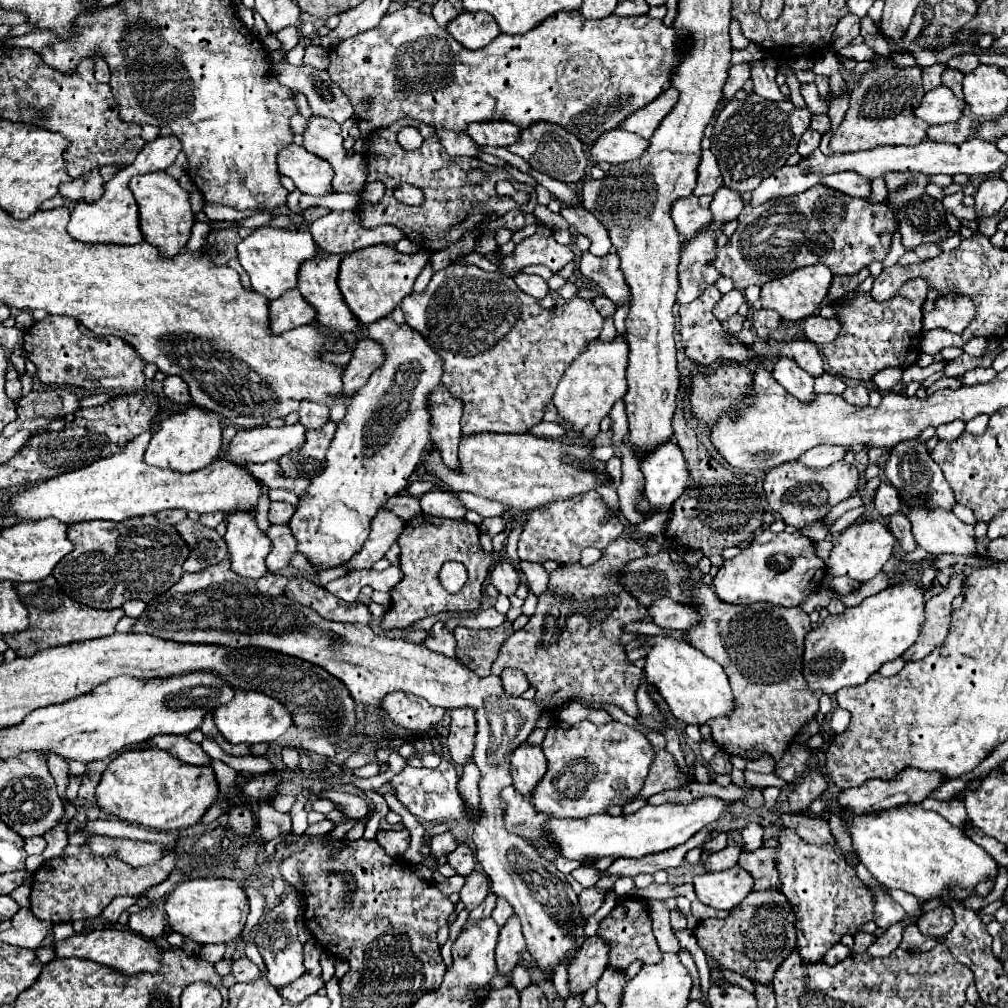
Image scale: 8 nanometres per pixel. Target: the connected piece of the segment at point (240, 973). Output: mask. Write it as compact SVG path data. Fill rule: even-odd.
M241 957L241 959L237 959L233 963L233 975L235 975L237 981L243 981L243 983L247 983L251 979L257 979L259 971L261 969L251 959L247 959L247 957Z

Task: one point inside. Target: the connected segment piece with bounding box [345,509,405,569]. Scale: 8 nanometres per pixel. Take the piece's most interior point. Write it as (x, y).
(385, 530)

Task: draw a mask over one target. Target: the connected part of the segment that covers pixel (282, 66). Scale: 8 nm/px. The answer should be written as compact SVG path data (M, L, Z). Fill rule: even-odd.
M287 61L273 65L271 71L281 85L297 89L307 97L313 115L333 119L337 123L345 123L349 117L353 117L353 105L349 103L347 95L343 95L343 91L339 91L339 87L331 81L327 71L305 65L297 67Z

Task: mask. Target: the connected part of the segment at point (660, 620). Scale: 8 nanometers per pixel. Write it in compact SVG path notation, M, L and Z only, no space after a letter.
M659 599L659 603L651 603L647 613L653 617L653 623L663 629L689 629L699 623L699 613L691 607L683 607L681 603L671 603L671 599Z

